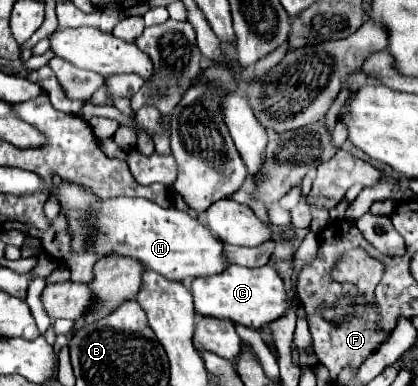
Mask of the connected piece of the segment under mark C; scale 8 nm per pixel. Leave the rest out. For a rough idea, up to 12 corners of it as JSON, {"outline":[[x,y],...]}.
{"outline":[[272,266],[192,280],[196,314],[254,330],[294,300]]}

